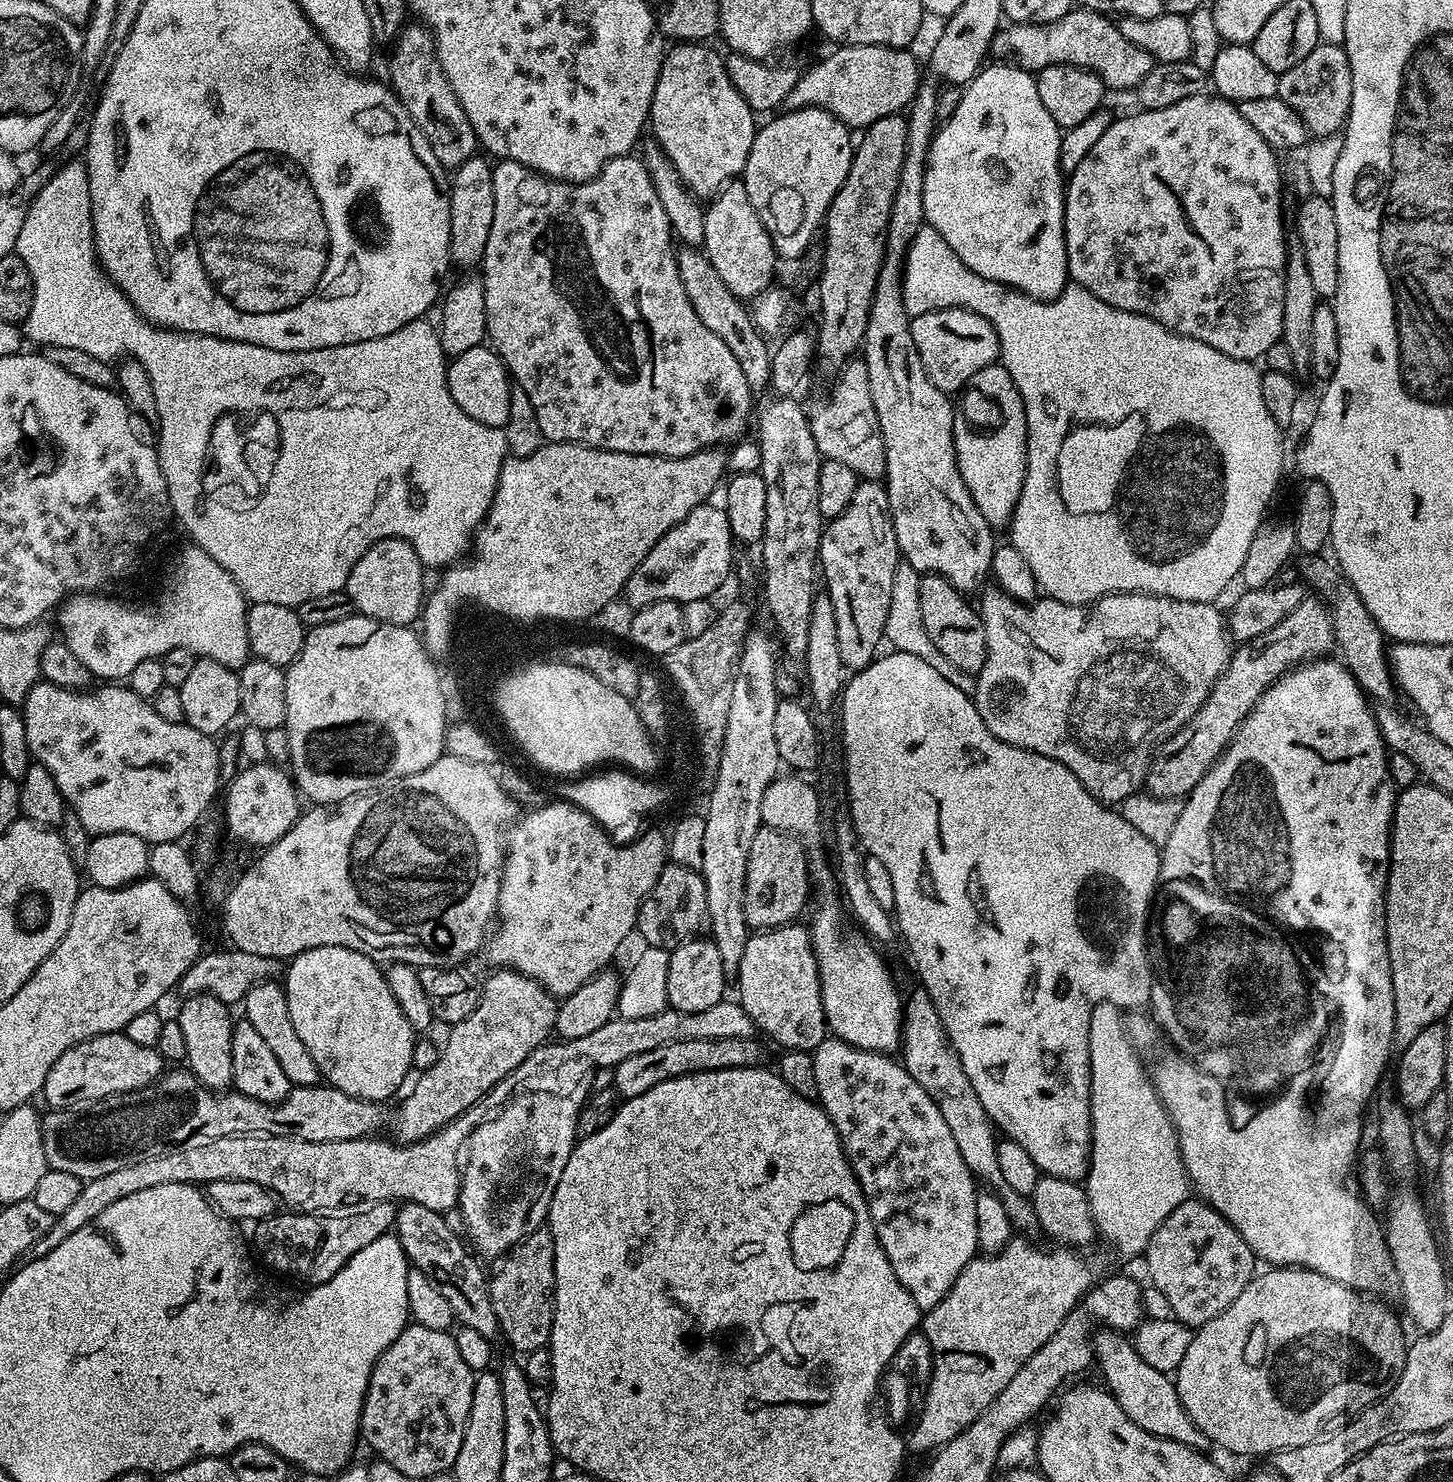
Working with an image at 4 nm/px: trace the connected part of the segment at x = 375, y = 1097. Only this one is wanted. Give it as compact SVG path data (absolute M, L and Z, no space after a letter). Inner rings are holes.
M342 946L311 948L292 957L283 977L282 987L288 1000L294 1029L317 1063L319 1075L331 1087L359 1100L373 1102L385 1102L400 1087L405 1087L404 1079L408 1072L413 1071L412 1051L418 1036L399 1009L399 1004L385 980L385 973L377 961Z

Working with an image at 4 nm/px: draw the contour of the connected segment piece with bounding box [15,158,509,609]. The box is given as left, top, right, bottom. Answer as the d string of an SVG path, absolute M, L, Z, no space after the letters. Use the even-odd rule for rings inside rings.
M72 158L69 164L60 164L51 178L46 182L46 186L42 186L42 190L38 190L36 197L28 205L28 213L26 214L26 222L22 222L22 230L18 234L18 242L16 243L15 255L22 258L22 262L26 266L26 270L30 270L30 278L32 279L32 305L30 306L30 314L26 321L26 336L29 341L32 340L39 346L75 346L77 350L82 350L86 354L94 354L94 358L116 362L127 354L131 359L137 360L144 367L146 374L150 374L150 382L154 385L154 402L158 402L158 427L160 427L160 437L154 440L156 456L160 459L162 466L162 478L166 478L166 490L168 491L168 501L172 507L172 516L175 519L180 519L180 524L186 531L192 535L191 543L195 547L206 550L206 554L210 554L210 558L214 558L214 562L218 562L218 566L222 566L222 570L226 570L226 574L230 574L230 578L234 578L234 582L240 587L240 592L244 595L245 601L252 604L277 604L278 606L286 606L287 608L299 609L302 602L307 602L310 598L322 598L322 594L334 594L335 592L344 591L344 583L350 578L350 570L354 570L354 562L358 562L358 558L362 558L362 554L366 554L366 550L370 550L370 546L374 546L374 542L379 540L404 540L418 554L420 563L427 566L429 569L451 566L465 555L464 551L469 551L470 545L473 543L476 531L479 530L481 524L488 516L488 511L492 505L492 499L496 493L498 486L498 478L500 471L504 465L506 457L509 455L508 443L506 442L506 434L503 428L495 428L494 426L486 426L482 422L474 422L474 418L470 418L470 414L466 414L466 410L462 410L462 406L458 406L458 402L454 402L454 398L450 394L450 386L448 385L448 370L446 367L446 355L440 345L440 334L435 327L432 328L427 323L427 319L421 318L410 322L406 326L402 326L398 330L394 330L394 334L386 334L382 338L374 338L366 342L354 342L346 346L334 346L333 348L323 348L322 350L310 350L309 352L279 352L278 350L270 350L266 346L254 346L250 342L238 342L237 340L223 340L222 338L214 338L213 336L203 336L202 334L190 334L189 332L174 332L170 328L158 328L149 320L144 319L136 312L136 308L126 298L126 294L113 282L103 268L100 267L100 262L96 258L96 243L92 237L92 203L90 202L90 186L88 185L88 165L83 159ZM241 410L259 410L268 412L276 420L276 428L280 431L280 452L276 456L276 465L272 471L272 477L263 492L260 493L257 501L252 507L247 508L244 512L235 512L229 508L214 506L212 501L204 495L204 470L206 467L206 457L210 452L212 443L212 430L216 427L217 420L221 416L239 413Z

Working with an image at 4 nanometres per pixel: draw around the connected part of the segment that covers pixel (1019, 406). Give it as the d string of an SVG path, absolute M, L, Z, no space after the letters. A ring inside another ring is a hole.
M999 362L986 366L978 370L978 374L971 376L966 387L959 393L958 399L952 413L952 433L958 470L962 474L962 482L966 482L966 490L970 490L970 498L974 498L974 506L982 510L982 518L986 518L991 528L1000 530L1003 524L1005 527L1011 521L1018 506L1018 498L1022 494L1022 482L1026 478L1028 427L1024 403L1014 386L1014 378L1010 378L1010 374Z

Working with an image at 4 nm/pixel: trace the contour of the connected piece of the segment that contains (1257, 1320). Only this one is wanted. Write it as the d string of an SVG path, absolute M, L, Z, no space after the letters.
M1272 1266L1264 1271L1252 1277L1246 1290L1222 1314L1193 1331L1186 1355L1174 1373L1178 1398L1194 1426L1215 1447L1217 1444L1236 1456L1268 1458L1283 1448L1323 1440L1395 1386L1408 1353L1404 1328L1384 1305L1387 1303L1362 1298L1356 1289L1309 1268Z

